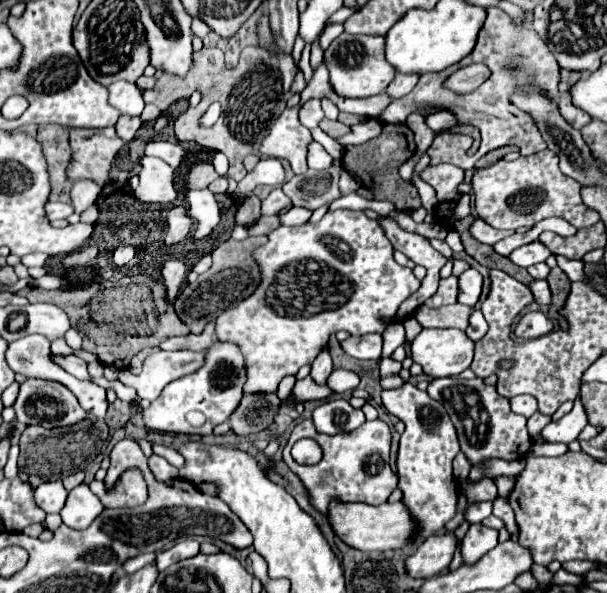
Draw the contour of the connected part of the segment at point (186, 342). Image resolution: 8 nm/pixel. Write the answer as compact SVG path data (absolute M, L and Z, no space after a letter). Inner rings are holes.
M212 322L207 324L201 335L188 334L186 336L178 336L165 340L159 347L165 351L173 350L191 350L205 351L215 342L215 327Z

